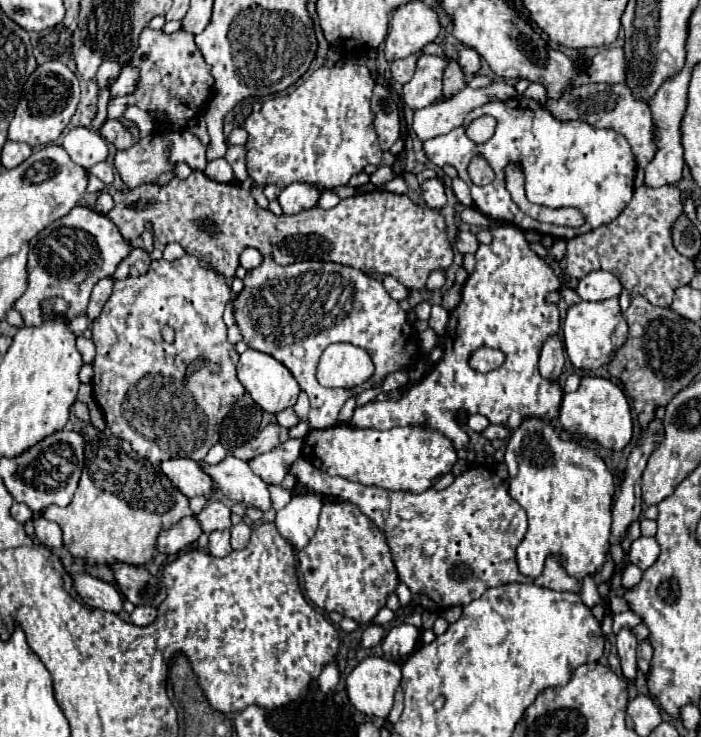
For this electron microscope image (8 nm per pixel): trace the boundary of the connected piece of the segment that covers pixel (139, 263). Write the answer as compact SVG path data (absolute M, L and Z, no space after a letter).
M133 248L130 254L120 262L118 270L114 272L114 278L122 280L122 278L146 274L148 268L150 268L150 255L141 248Z

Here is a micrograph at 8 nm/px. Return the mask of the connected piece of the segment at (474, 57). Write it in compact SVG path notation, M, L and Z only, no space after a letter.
M464 48L460 52L460 60L458 62L460 62L460 66L462 66L466 76L472 76L472 74L476 74L480 70L480 56L472 48Z

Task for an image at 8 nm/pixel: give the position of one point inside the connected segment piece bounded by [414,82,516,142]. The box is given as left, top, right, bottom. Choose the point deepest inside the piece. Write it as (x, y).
(445, 115)

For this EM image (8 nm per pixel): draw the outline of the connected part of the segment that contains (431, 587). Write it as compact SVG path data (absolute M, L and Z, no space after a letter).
M304 458L296 460L292 464L290 474L296 476L296 480L306 486L310 492L322 494L322 496L336 496L348 502L354 502L362 514L366 514L380 530L386 532L388 546L396 564L396 570L400 574L400 580L410 588L412 592L412 606L420 606L430 612L444 612L452 606L466 606L474 598L480 598L488 588L510 584L510 582L532 582L544 588L552 590L566 590L566 592L580 592L582 590L582 580L566 574L564 566L558 562L558 558L552 554L546 558L544 570L538 578L528 578L520 576L518 566L516 566L516 546L522 542L526 528L528 528L528 518L526 512L518 502L514 502L504 488L500 476L486 466L472 466L464 474L456 476L456 480L444 488L444 490L434 490L428 488L422 494L414 492L390 492L378 486L364 486L358 482L350 482L342 476L330 476L324 470L314 468L310 462Z

